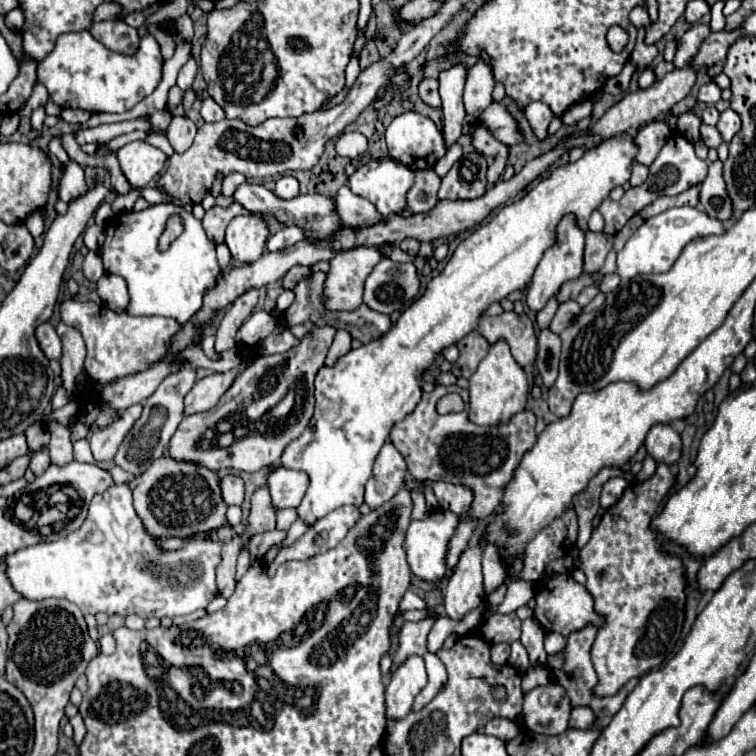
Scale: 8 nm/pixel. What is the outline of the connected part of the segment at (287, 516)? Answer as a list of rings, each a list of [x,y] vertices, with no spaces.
[[[295,509],[277,511],[277,531],[287,531],[295,519],[297,519],[297,511]]]

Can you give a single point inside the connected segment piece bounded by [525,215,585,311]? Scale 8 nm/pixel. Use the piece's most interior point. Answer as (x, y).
(563, 260)

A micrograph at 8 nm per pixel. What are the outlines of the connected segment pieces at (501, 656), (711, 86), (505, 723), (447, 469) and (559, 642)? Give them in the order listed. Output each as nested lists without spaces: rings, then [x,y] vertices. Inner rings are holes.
[[[499,643],[499,645],[491,645],[491,661],[495,665],[505,665],[509,659],[509,645],[507,643]]]
[[[711,81],[711,83],[707,83],[707,85],[703,85],[703,87],[699,89],[697,99],[699,99],[699,101],[703,101],[703,103],[707,103],[707,105],[717,103],[717,101],[721,99],[721,89]]]
[[[491,719],[485,725],[485,733],[487,735],[499,735],[501,741],[511,741],[515,739],[515,735],[519,735],[519,725],[513,719]]]
[[[457,385],[435,387],[431,393],[423,393],[413,413],[401,419],[399,423],[395,423],[389,435],[391,443],[403,455],[409,473],[417,481],[429,479],[429,481],[445,481],[445,483],[471,487],[473,503],[469,507],[469,515],[467,519],[459,519],[455,535],[451,537],[451,543],[447,543],[447,575],[443,575],[443,579],[451,577],[461,553],[477,535],[479,523],[487,521],[487,517],[491,517],[493,511],[499,507],[499,501],[503,497],[503,487],[509,483],[523,453],[529,451],[537,439],[535,415],[531,411],[521,411],[509,423],[503,423],[497,427],[479,427],[469,423],[467,409],[461,413],[439,415],[435,411],[435,403],[445,393],[451,393],[451,391],[459,395],[467,395],[467,391],[459,389]]]
[[[549,633],[549,635],[545,637],[545,651],[547,651],[549,655],[559,653],[563,647],[565,647],[565,637],[563,637],[563,635],[559,635],[559,633]]]

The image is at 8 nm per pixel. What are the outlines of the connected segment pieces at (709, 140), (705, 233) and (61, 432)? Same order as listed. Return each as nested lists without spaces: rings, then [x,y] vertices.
[[[701,123],[699,133],[701,133],[701,139],[703,139],[703,143],[705,143],[707,147],[715,147],[715,149],[717,149],[717,145],[723,141],[721,135],[719,135],[719,131],[717,131],[715,127],[711,127],[711,125]]]
[[[673,207],[651,219],[645,219],[643,225],[631,235],[625,247],[617,253],[617,275],[621,279],[631,279],[641,273],[665,273],[673,267],[683,247],[695,239],[721,235],[725,233],[725,225],[719,219],[709,217],[705,211],[697,207]]]
[[[47,423],[47,429],[51,433],[49,441],[49,457],[53,465],[67,465],[73,461],[73,447],[71,447],[71,431],[67,427],[59,427],[59,423]]]

